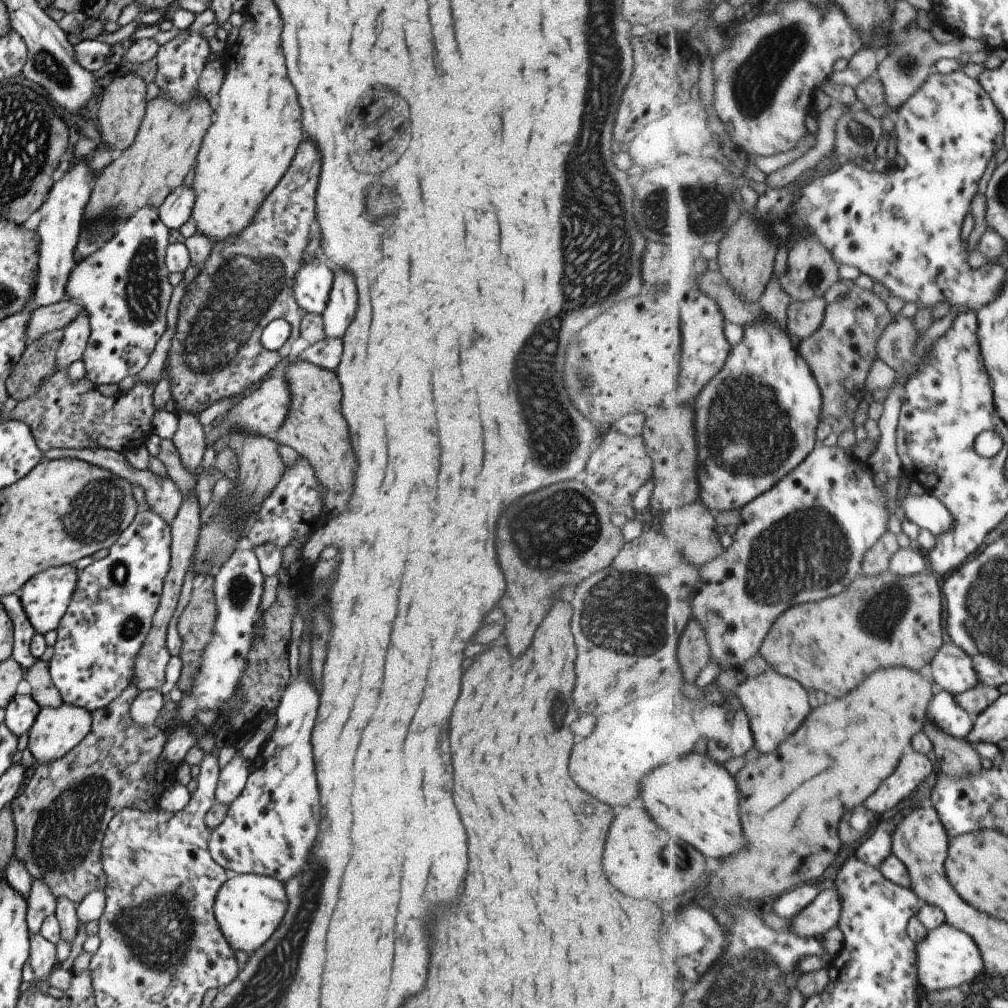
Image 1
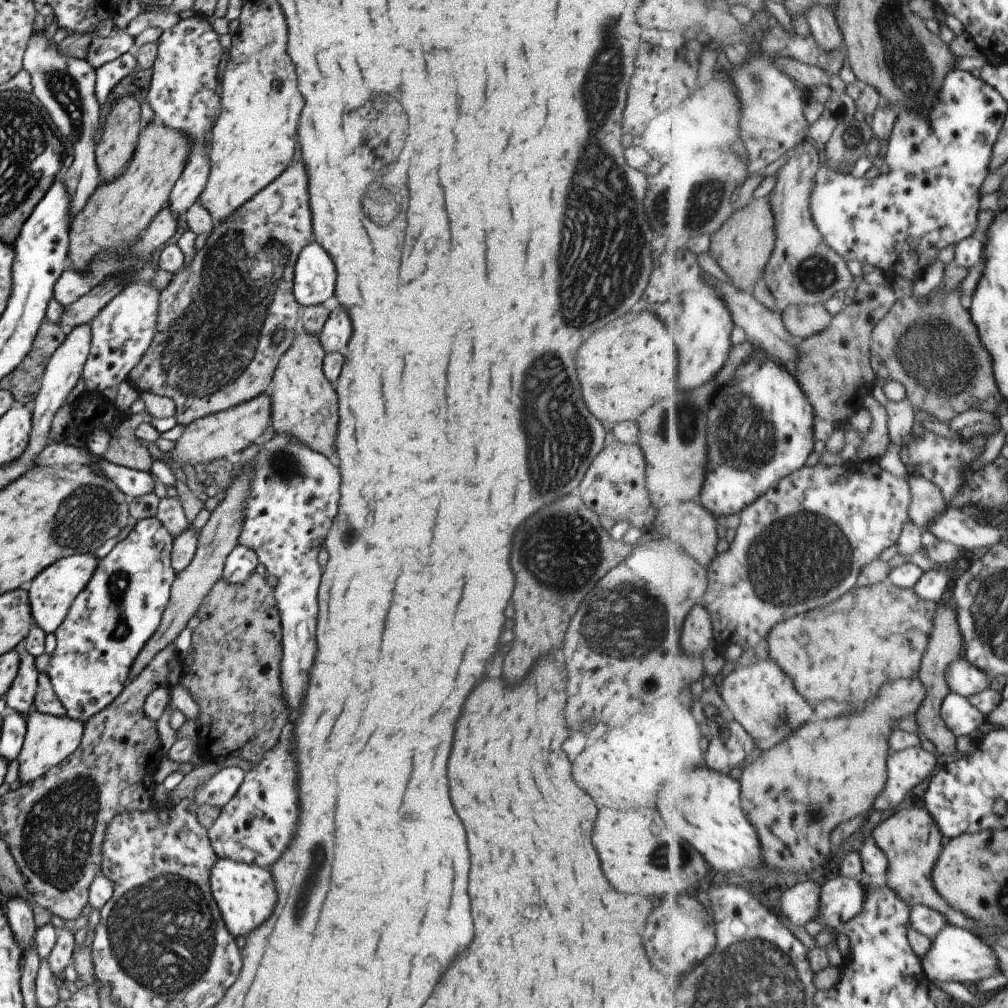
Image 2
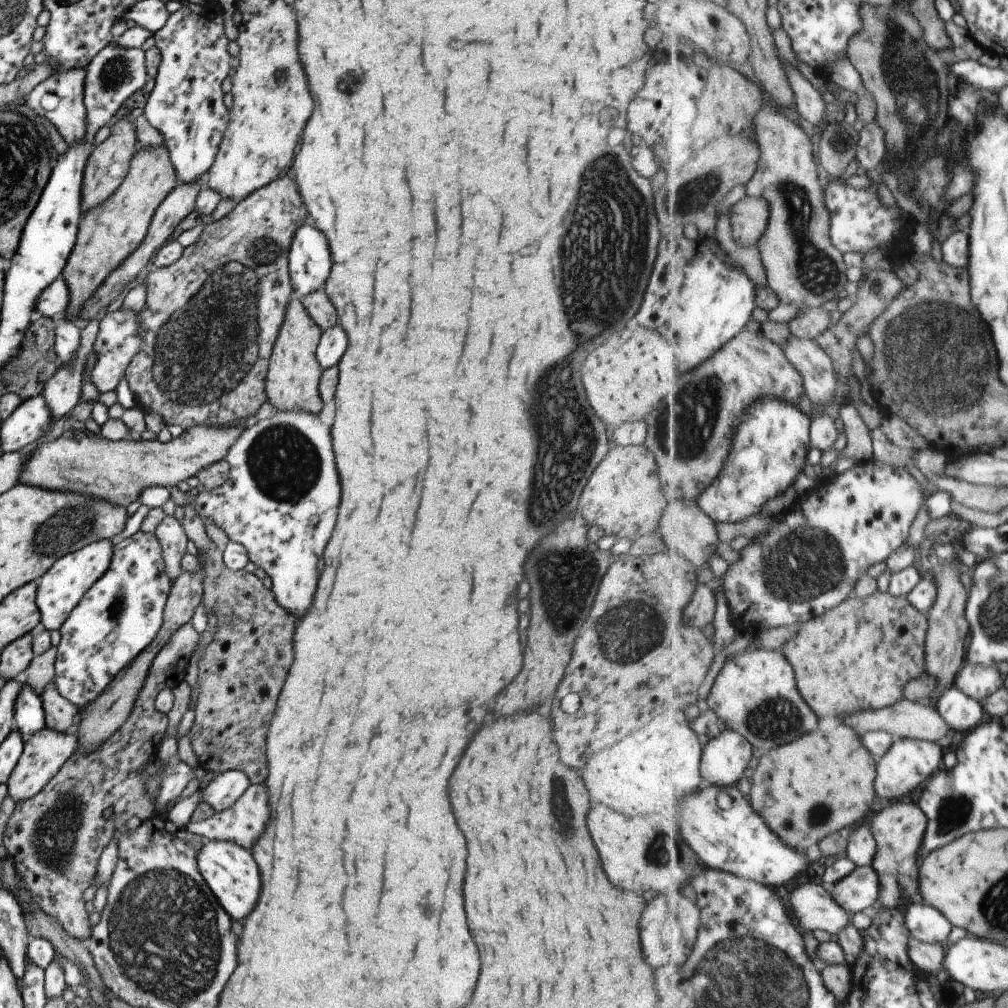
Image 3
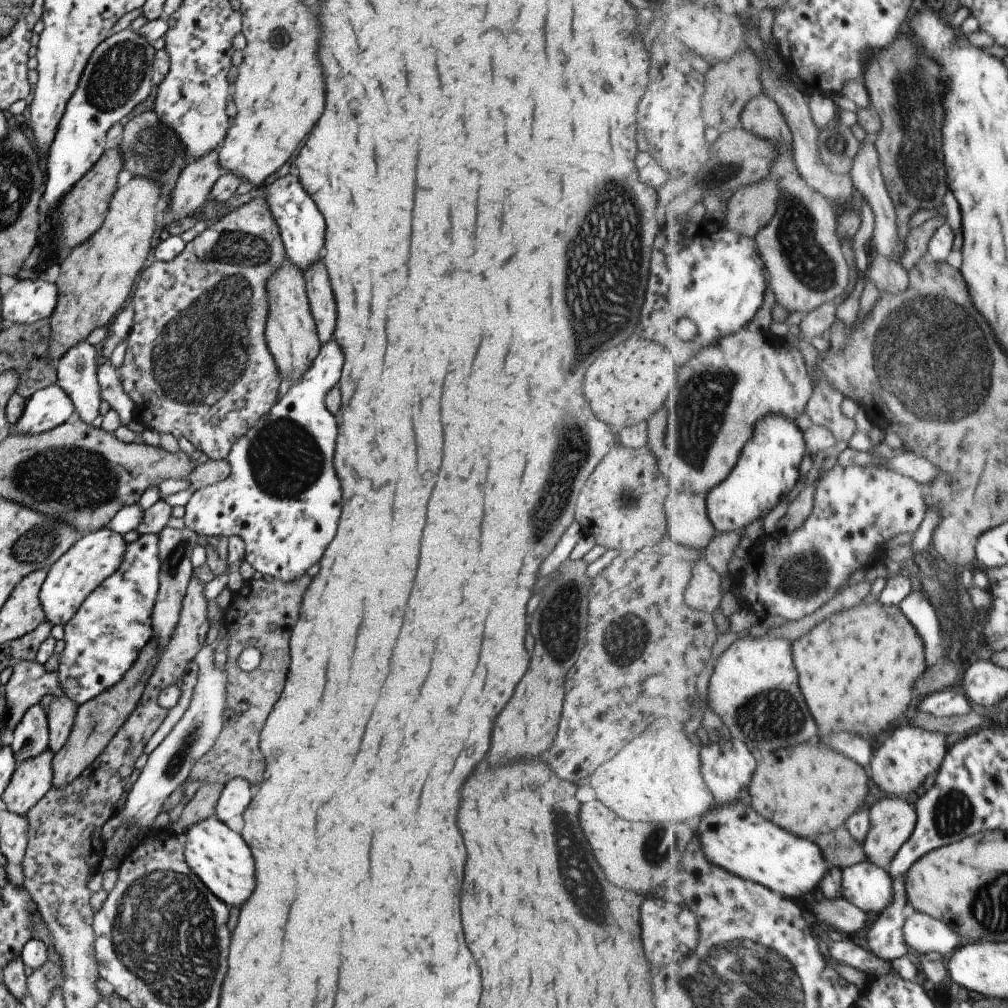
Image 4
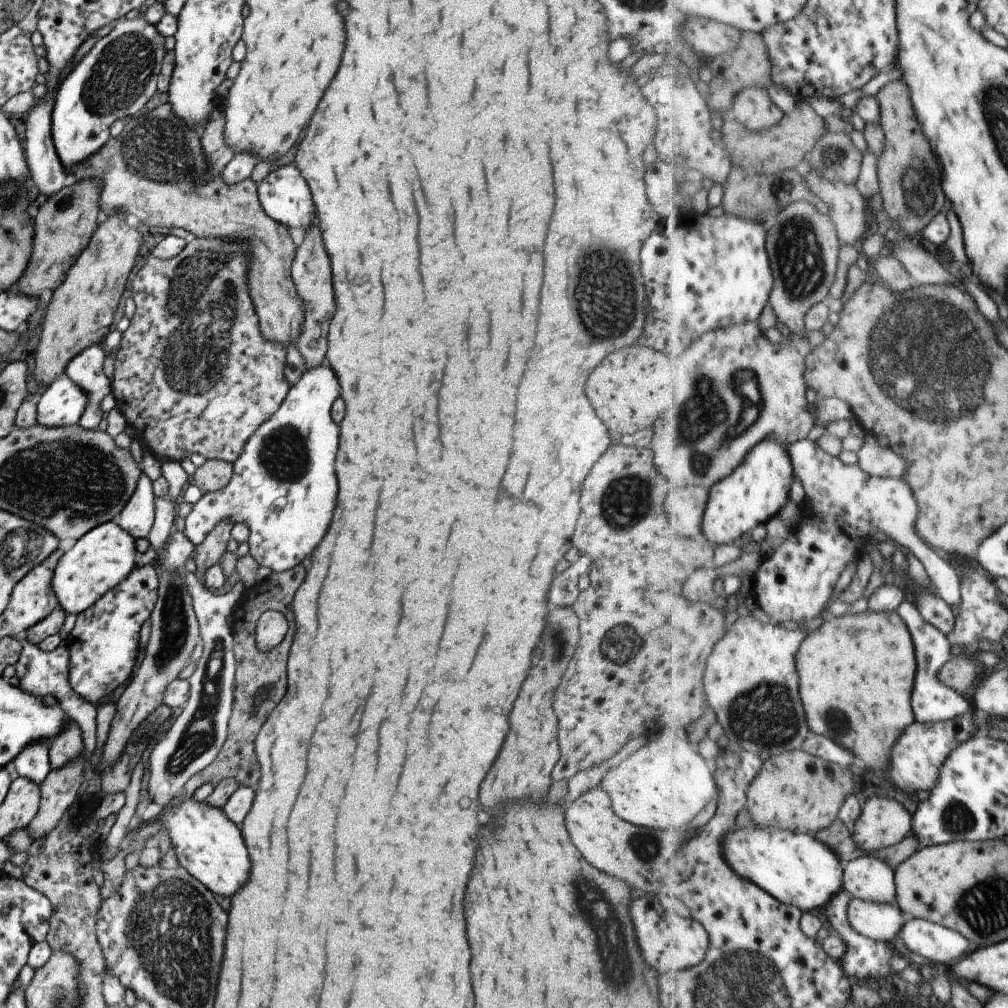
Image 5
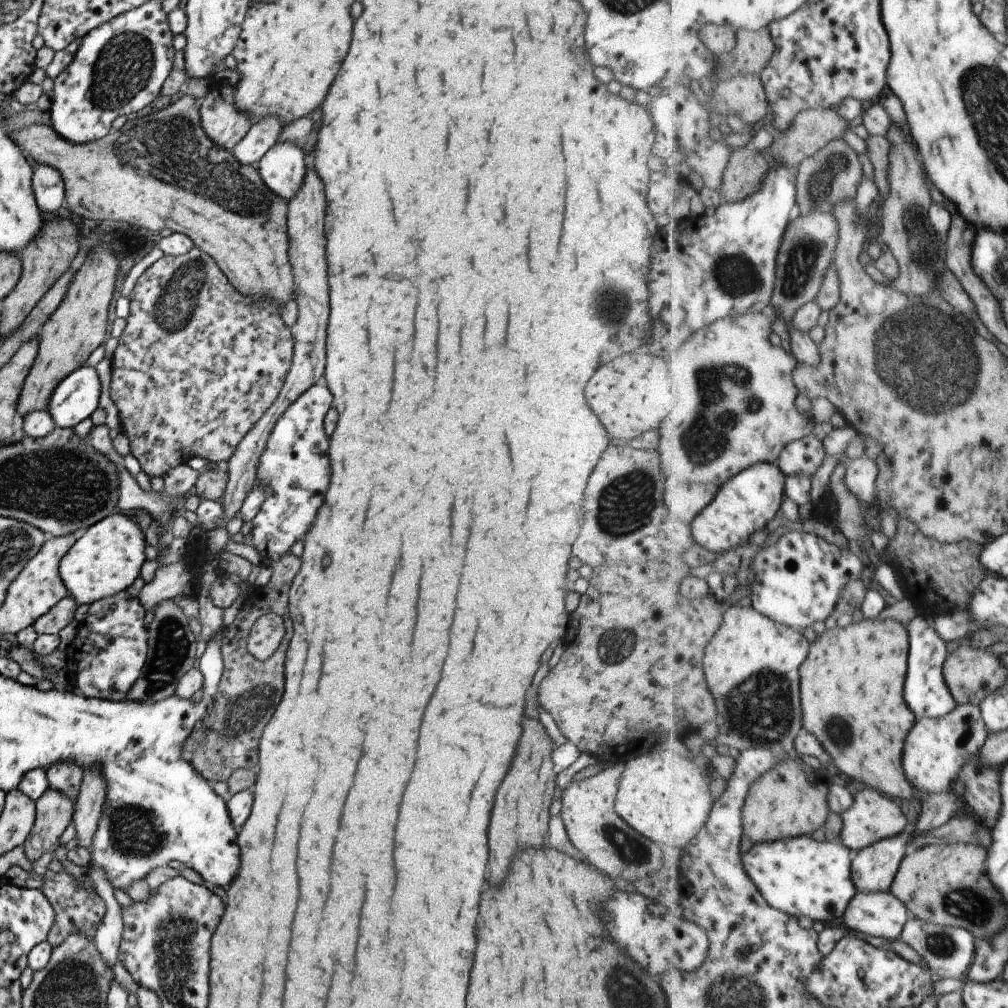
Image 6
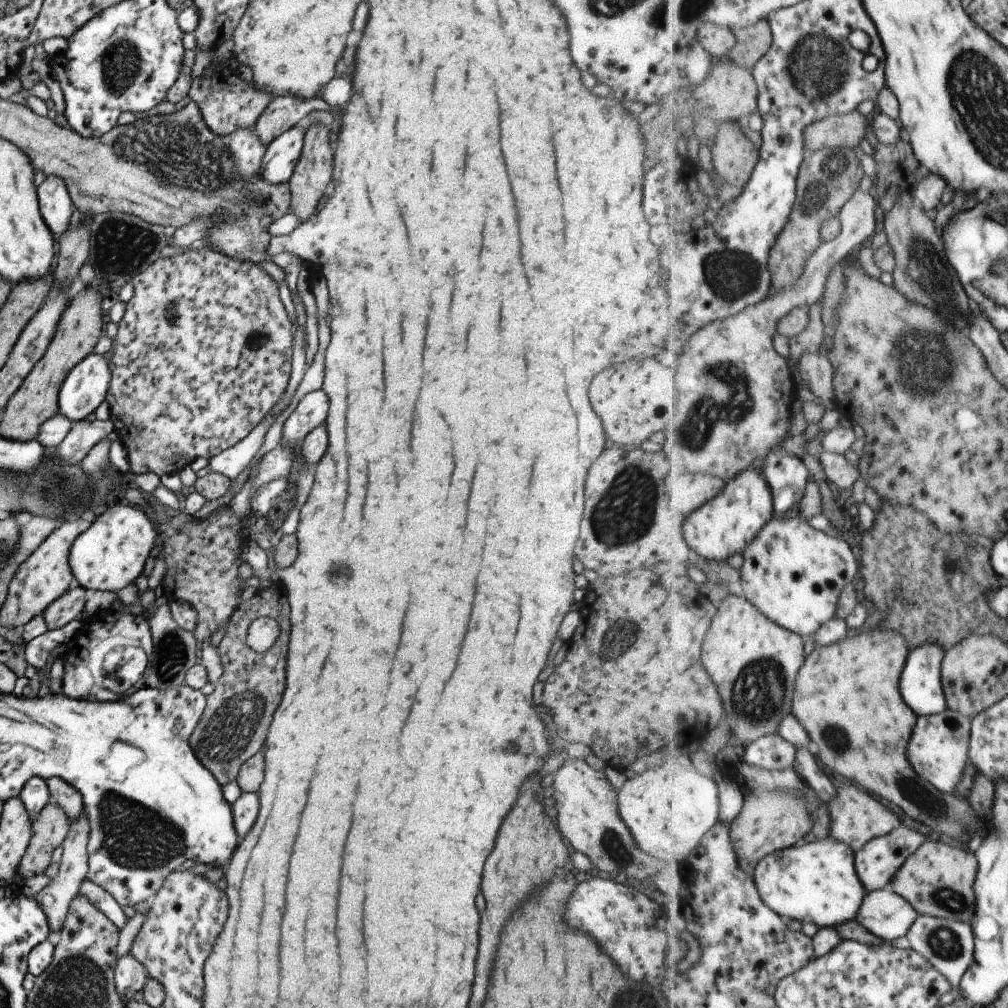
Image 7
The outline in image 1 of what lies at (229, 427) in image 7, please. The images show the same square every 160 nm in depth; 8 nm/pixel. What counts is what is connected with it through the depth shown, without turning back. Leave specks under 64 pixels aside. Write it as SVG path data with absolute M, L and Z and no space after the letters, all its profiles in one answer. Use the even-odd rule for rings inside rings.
M304 140L304 142L300 144L300 148L298 148L296 158L290 163L288 170L284 173L280 182L272 189L272 192L269 192L266 200L264 200L253 217L253 221L237 237L228 237L223 241L216 241L213 244L212 252L210 253L206 264L200 269L198 277L188 286L186 296L182 298L179 306L179 319L169 350L169 358L167 358L172 399L178 410L184 409L185 411L192 411L193 413L200 413L203 410L206 410L209 406L212 406L215 402L220 402L220 400L230 398L230 396L239 395L240 392L246 390L249 386L255 386L256 383L260 384L259 380L267 378L267 374L272 371L284 357L288 356L292 343L299 337L300 321L302 320L304 312L294 298L293 289L297 272L301 268L303 262L302 255L305 253L305 248L309 243L312 229L314 229L316 222L316 220L314 220L314 216L316 216L316 200L314 200L314 196L316 196L316 188L318 188L320 164L322 164L322 156L320 156L318 146L316 146L312 140ZM276 319L282 319L288 322L291 326L291 333L290 338L288 338L286 344L284 344L282 348L271 351L262 346L260 335L263 333L266 326Z

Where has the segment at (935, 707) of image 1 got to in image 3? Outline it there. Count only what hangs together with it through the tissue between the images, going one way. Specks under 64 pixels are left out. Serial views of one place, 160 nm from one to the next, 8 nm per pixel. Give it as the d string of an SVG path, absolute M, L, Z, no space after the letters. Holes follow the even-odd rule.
M957 686L941 698L938 709L945 721L964 736L976 730L979 727L978 724L984 724L984 716L987 716L982 702L966 694Z

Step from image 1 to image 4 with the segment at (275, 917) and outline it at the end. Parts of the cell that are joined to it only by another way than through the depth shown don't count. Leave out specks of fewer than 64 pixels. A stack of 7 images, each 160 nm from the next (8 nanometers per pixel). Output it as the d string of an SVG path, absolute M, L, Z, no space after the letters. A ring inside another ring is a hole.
M216 816L198 821L181 837L184 840L185 859L188 866L200 877L218 900L230 908L242 906L254 890L254 858L242 836L232 831Z

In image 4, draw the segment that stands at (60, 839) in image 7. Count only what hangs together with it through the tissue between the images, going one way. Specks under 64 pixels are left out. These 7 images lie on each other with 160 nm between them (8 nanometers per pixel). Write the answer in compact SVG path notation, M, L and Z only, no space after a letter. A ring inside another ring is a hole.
M152 637L141 650L135 663L130 670L124 673L118 683L103 690L98 696L90 699L84 704L77 705L74 724L64 746L54 755L53 758L53 786L56 788L66 787L73 782L77 776L83 774L91 762L108 746L120 727L128 720L132 711L138 706L140 697L153 673L153 668L161 654L159 640Z

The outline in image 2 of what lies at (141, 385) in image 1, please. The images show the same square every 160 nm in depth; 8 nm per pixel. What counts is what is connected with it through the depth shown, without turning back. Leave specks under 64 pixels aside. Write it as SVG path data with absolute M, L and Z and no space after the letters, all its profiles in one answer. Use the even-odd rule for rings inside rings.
M84 391L73 404L64 404L60 412L52 420L52 430L50 430L51 443L66 443L70 436L80 436L85 442L96 430L102 429L112 432L118 425L128 418L129 414L124 414L115 407L115 404L106 400L101 393Z

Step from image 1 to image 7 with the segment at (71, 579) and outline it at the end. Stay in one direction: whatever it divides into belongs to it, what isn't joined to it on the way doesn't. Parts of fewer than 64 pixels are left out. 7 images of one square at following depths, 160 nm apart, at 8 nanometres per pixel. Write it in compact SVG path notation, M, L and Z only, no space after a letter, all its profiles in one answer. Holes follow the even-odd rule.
M112 501L99 511L88 530L82 532L70 550L72 575L84 589L118 592L142 575L146 559L158 547L158 526L147 518L140 507L126 501Z

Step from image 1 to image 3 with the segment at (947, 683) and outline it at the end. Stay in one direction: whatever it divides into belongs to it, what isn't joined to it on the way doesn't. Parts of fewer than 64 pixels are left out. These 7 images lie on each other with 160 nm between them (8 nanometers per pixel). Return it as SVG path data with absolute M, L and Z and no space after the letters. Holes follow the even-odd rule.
M969 662L961 668L956 686L976 700L983 702L988 696L998 692L1005 684L1006 679L1004 681L1004 676L998 669Z

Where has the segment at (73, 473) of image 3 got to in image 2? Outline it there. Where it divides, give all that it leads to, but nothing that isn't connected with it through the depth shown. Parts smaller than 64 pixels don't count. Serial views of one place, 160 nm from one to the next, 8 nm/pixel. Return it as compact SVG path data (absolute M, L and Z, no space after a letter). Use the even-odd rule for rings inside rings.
M269 392L259 394L256 398L238 406L211 414L191 422L183 435L176 441L172 458L181 465L209 464L214 459L227 457L234 459L247 447L259 441L259 437L271 422L271 398Z

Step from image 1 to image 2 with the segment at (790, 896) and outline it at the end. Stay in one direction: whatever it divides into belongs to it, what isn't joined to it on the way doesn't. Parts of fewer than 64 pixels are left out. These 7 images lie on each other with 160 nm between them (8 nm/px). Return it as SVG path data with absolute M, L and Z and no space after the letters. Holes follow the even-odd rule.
M800 880L798 884L784 891L781 898L783 914L798 926L817 922L822 911L823 886L812 880Z

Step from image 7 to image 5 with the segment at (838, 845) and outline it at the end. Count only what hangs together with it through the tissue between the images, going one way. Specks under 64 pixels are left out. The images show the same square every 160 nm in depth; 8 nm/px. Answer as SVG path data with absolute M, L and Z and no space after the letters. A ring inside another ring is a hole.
M756 824L738 828L728 836L727 858L736 872L755 881L782 904L796 905L804 911L828 908L846 890L846 868L834 848L813 833L795 833Z

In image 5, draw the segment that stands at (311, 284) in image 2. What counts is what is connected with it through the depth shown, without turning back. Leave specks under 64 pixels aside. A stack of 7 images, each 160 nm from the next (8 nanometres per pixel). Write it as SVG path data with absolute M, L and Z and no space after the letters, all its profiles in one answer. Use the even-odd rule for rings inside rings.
M290 163L275 172L269 172L267 177L257 184L257 193L264 212L267 212L272 220L283 224L289 230L298 228L307 231L312 226L316 218L314 202L308 190L308 183L295 163Z

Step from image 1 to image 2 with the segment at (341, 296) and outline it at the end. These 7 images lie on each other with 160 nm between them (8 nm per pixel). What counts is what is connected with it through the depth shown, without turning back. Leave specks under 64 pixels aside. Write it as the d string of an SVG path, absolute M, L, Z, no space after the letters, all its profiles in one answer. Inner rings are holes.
M336 306L326 319L319 337L326 353L342 352L350 340L352 334L352 322L348 312L342 306Z

